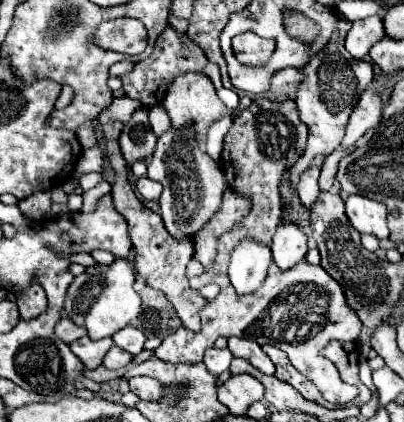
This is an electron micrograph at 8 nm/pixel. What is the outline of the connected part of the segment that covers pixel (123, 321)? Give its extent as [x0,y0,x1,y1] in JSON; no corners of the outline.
[65,259,141,339]

